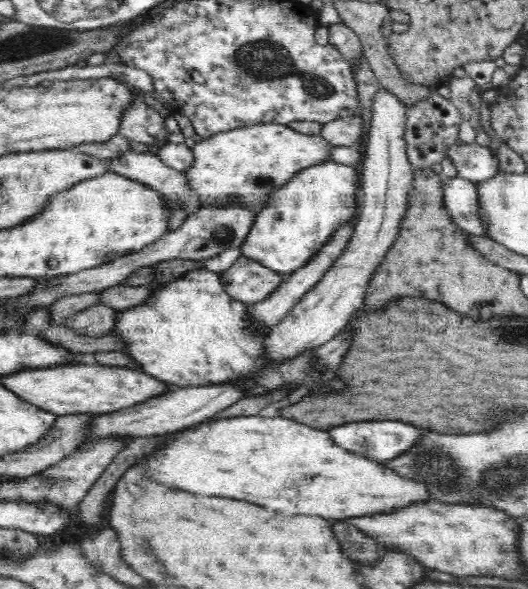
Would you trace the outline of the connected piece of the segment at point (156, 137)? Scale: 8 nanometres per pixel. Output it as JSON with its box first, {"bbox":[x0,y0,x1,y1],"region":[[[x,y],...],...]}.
{"bbox":[120,97,167,146],"region":[[[141,97],[140,103],[133,107],[129,113],[123,115],[123,123],[120,127],[120,135],[125,136],[129,141],[164,146],[167,141],[167,132],[162,117],[155,109],[151,108]]]}

